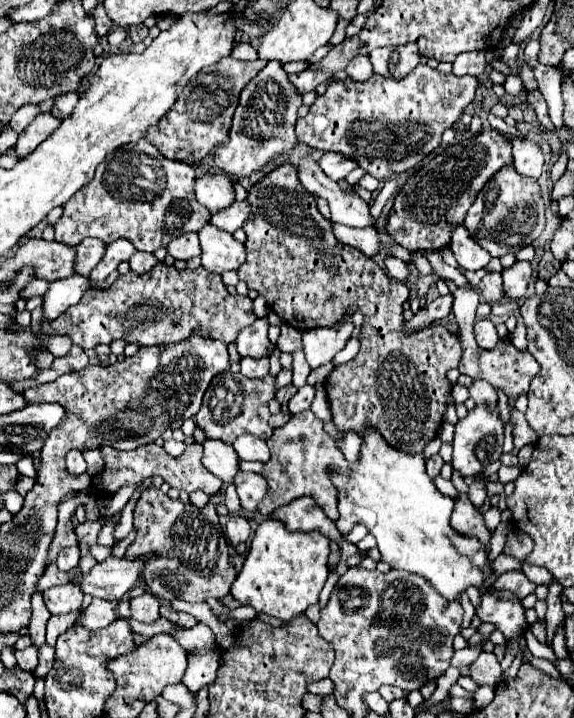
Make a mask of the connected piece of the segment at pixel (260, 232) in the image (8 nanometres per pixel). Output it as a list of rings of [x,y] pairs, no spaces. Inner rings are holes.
[[[283,163],[281,167],[277,167],[275,171],[271,171],[267,177],[263,177],[259,183],[255,183],[255,185],[249,189],[247,201],[251,203],[253,213],[251,213],[251,217],[249,217],[249,219],[245,221],[245,225],[243,225],[243,229],[245,229],[245,233],[247,233],[247,241],[245,241],[247,261],[245,261],[245,263],[241,265],[241,269],[239,269],[239,279],[245,281],[249,289],[259,291],[259,293],[267,299],[267,305],[271,307],[271,311],[275,311],[285,323],[289,323],[291,327],[301,329],[301,331],[307,331],[307,329],[317,327],[332,326],[336,324],[341,317],[347,313],[347,309],[351,309],[351,307],[359,307],[359,311],[365,315],[365,321],[363,321],[363,325],[361,325],[361,335],[359,335],[361,349],[359,349],[357,357],[351,359],[351,361],[345,363],[345,365],[335,367],[333,373],[331,373],[331,375],[327,377],[327,381],[325,381],[325,389],[327,389],[327,397],[329,397],[333,421],[335,421],[337,429],[339,429],[339,431],[353,431],[353,433],[357,433],[359,437],[363,437],[365,429],[371,427],[371,429],[377,429],[379,433],[383,433],[383,435],[385,435],[385,441],[387,441],[389,445],[393,445],[395,449],[399,449],[399,451],[403,451],[403,453],[411,453],[411,455],[423,453],[425,445],[435,439],[435,435],[437,435],[437,431],[439,431],[439,427],[441,427],[441,423],[443,423],[443,413],[445,413],[445,403],[447,403],[447,393],[449,393],[449,383],[447,383],[447,377],[445,377],[445,375],[447,375],[449,369],[457,367],[459,361],[461,361],[461,345],[459,345],[457,335],[449,333],[443,325],[429,325],[429,327],[419,329],[417,333],[411,333],[411,335],[405,333],[405,329],[403,329],[403,323],[405,323],[405,319],[403,319],[403,303],[409,299],[409,287],[407,287],[405,283],[401,283],[401,281],[393,281],[371,257],[365,257],[359,249],[353,249],[353,247],[349,247],[349,245],[341,245],[341,243],[337,241],[337,237],[335,237],[335,233],[333,233],[333,223],[331,223],[329,219],[325,219],[325,217],[319,213],[319,209],[317,209],[317,205],[315,205],[315,199],[313,199],[311,193],[305,191],[303,185],[299,183],[297,169],[295,169],[293,163]]]

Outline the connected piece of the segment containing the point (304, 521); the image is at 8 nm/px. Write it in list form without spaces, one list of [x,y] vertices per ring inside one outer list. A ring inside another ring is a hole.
[[[311,497],[295,499],[295,501],[291,501],[289,505],[283,505],[283,507],[275,509],[271,517],[283,521],[289,529],[295,529],[295,531],[297,531],[297,529],[299,529],[299,531],[315,531],[315,529],[319,529],[319,531],[325,533],[329,539],[333,539],[335,543],[339,543],[339,547],[341,547],[341,561],[339,561],[339,565],[335,567],[335,573],[337,573],[339,577],[345,575],[345,571],[349,569],[347,561],[349,561],[353,555],[359,553],[357,545],[347,543],[347,541],[341,537],[339,529],[325,517],[323,509],[321,509]]]

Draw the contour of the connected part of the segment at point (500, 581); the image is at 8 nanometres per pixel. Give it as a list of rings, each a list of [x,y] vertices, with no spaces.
[[[509,571],[497,577],[497,581],[493,583],[493,589],[507,589],[511,591],[515,597],[525,599],[529,593],[535,591],[535,585],[525,577],[523,571]]]

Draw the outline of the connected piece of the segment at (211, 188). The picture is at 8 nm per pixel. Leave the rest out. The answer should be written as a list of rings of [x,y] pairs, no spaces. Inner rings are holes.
[[[227,173],[201,175],[195,183],[195,197],[203,207],[209,209],[209,213],[219,213],[235,201],[233,185],[235,183]]]

